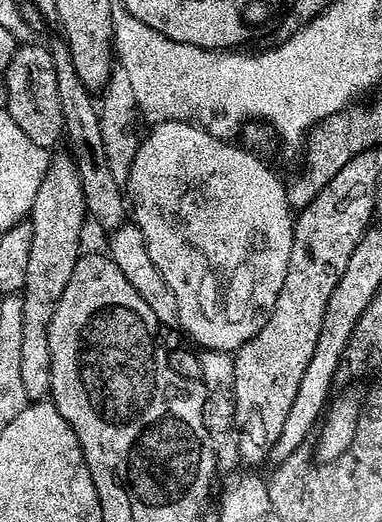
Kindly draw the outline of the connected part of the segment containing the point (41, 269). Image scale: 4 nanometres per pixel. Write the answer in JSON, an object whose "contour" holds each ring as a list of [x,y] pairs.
{"contour":[[[55,154],[46,167],[44,177],[36,189],[28,208],[28,222],[32,225],[32,249],[28,253],[28,277],[24,277],[22,313],[24,325],[20,340],[20,378],[27,400],[42,401],[50,394],[50,366],[48,325],[60,293],[68,283],[72,269],[80,257],[82,226],[88,223],[84,193],[80,189],[80,173],[69,154]]]}

